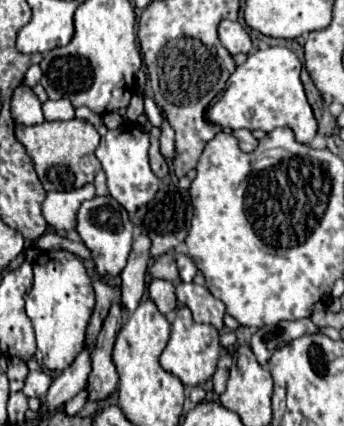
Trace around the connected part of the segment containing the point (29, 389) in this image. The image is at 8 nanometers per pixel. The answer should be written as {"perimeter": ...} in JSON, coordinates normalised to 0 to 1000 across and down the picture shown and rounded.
{"perimeter":[[[87,873],[81,887],[76,887],[76,901],[70,901],[64,920],[70,920],[81,934],[87,934],[87,930],[122,934],[122,930],[140,920],[145,897],[151,897],[151,887],[145,887],[140,878],[128,878],[128,873]]]}

